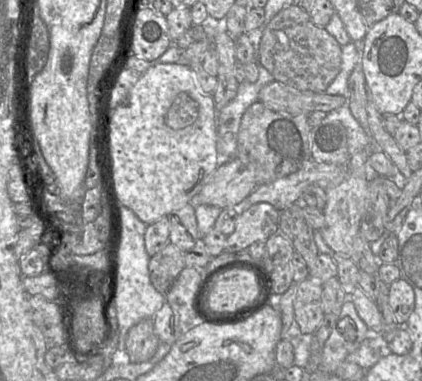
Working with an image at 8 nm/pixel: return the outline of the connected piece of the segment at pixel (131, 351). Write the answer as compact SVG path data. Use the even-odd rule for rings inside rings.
M143 319L132 326L125 339L125 350L130 357L130 362L149 361L154 356L159 342L151 319Z

